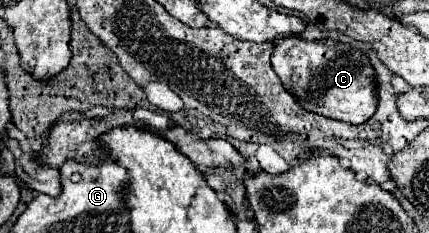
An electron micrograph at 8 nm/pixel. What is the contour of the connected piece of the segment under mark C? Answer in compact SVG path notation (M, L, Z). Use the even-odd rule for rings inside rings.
M297 36L283 38L271 56L273 70L297 102L315 114L349 124L367 122L377 108L377 82L369 58L343 42L307 42ZM309 98L309 102L305 102Z

